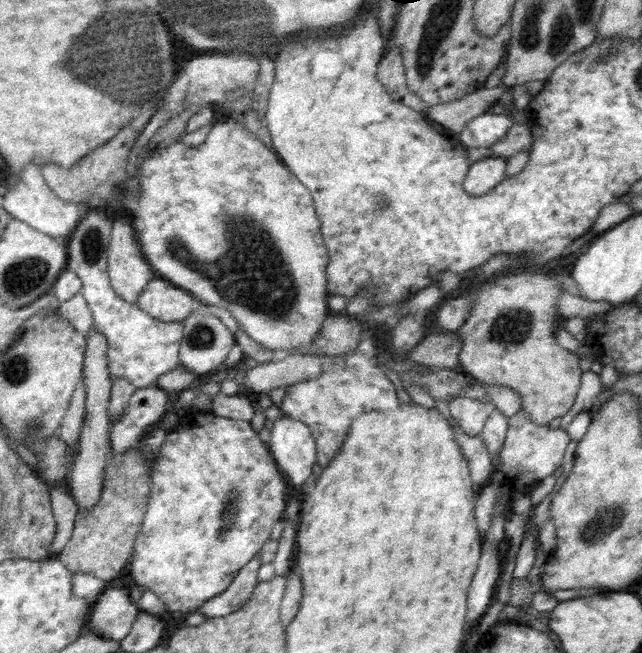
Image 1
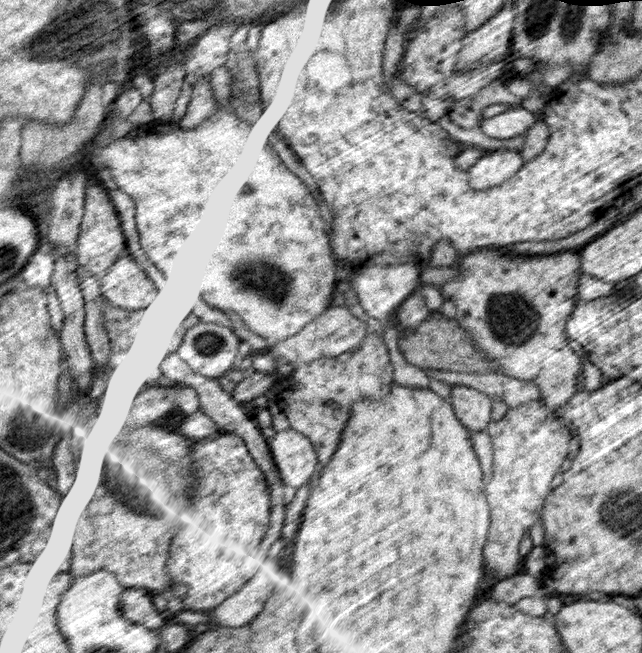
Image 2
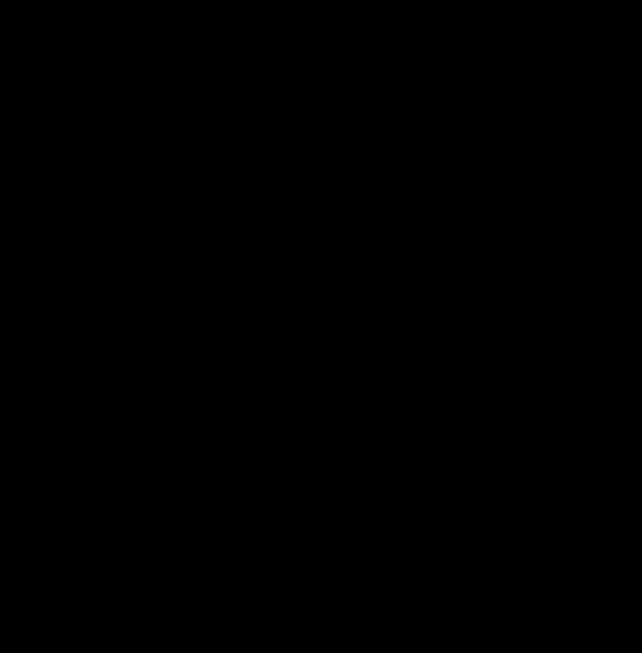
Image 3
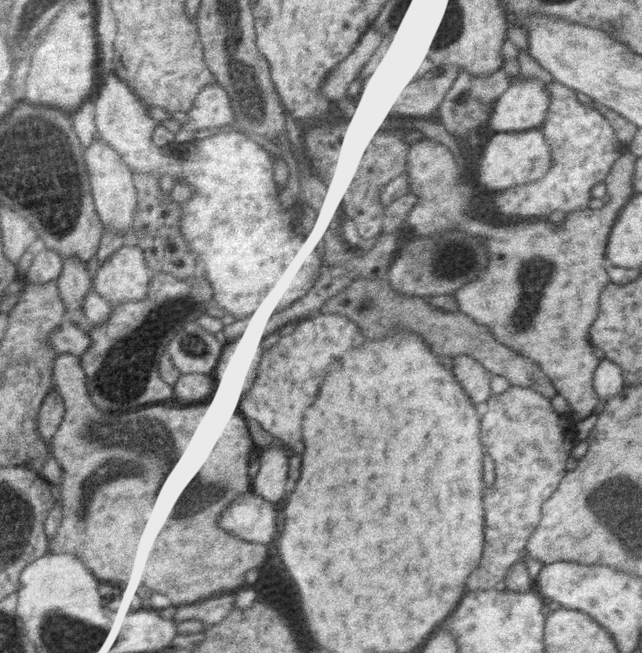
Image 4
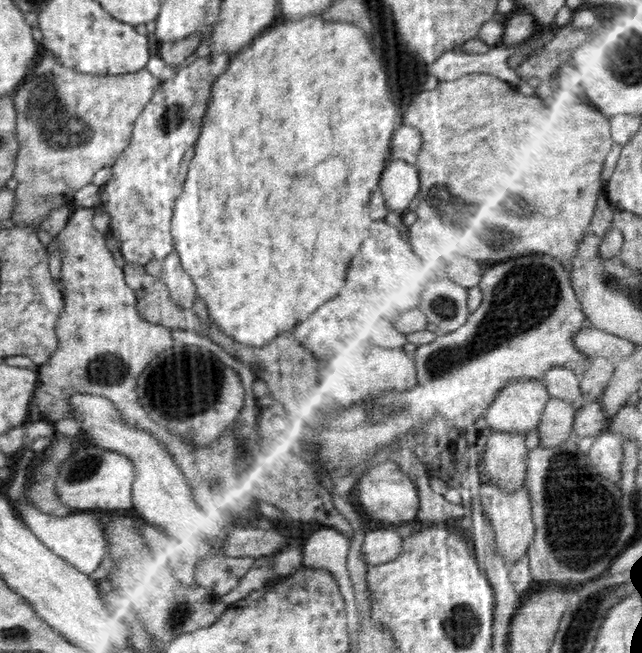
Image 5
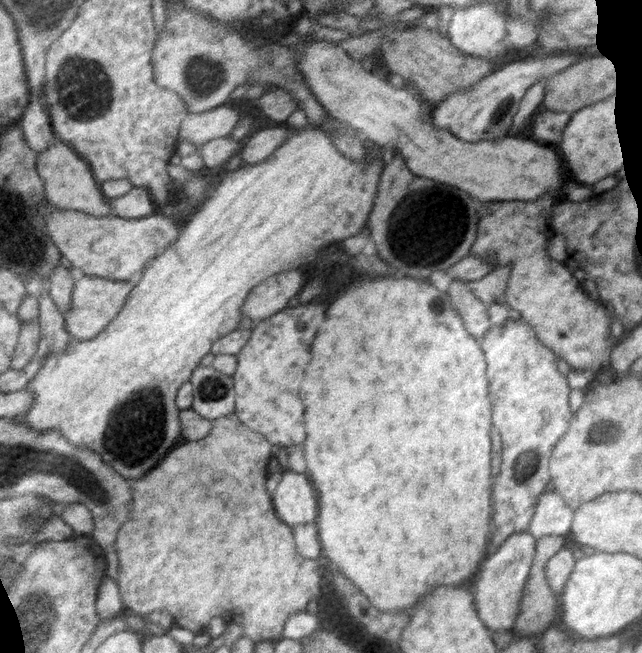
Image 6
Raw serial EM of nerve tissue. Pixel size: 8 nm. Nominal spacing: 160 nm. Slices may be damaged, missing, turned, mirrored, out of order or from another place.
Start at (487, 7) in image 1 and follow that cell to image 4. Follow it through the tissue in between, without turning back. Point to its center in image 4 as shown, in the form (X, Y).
(422, 98)

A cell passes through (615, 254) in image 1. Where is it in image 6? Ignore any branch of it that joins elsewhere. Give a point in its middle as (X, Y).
(600, 139)

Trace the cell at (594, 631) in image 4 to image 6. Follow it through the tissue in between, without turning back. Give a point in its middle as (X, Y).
(606, 592)

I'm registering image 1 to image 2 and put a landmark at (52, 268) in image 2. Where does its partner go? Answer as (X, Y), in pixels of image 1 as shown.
(77, 280)

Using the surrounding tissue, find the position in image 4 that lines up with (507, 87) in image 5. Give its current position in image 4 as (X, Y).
(168, 595)

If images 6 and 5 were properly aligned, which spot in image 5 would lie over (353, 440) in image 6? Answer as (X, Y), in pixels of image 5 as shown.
(326, 214)

